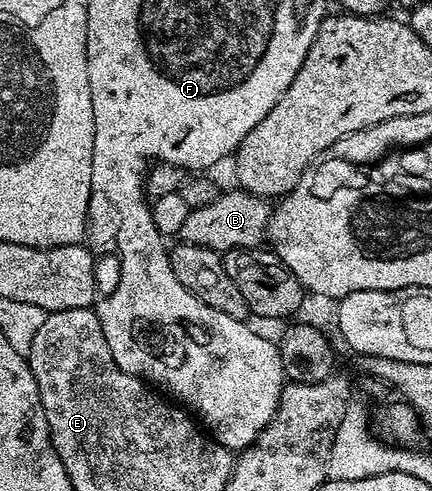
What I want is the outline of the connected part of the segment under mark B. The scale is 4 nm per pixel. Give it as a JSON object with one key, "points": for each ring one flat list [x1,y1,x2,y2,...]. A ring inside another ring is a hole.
{"points":[[220,191,217,202,209,202,209,206,192,208,189,218,185,218,185,226,181,226,178,239,185,244,211,248,220,254,234,248,258,249,262,245,259,243,264,243,267,235,272,205,264,197,255,196,251,192,234,191]]}

